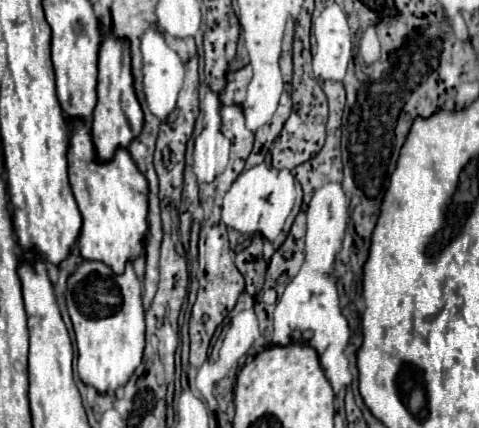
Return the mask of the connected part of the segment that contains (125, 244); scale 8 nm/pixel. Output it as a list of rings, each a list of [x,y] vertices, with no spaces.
[[[80,120],[70,126],[72,138],[68,150],[68,174],[82,214],[82,230],[78,236],[80,254],[86,260],[104,262],[114,274],[122,274],[126,262],[134,262],[142,254],[148,238],[148,180],[124,148],[118,148],[110,162],[98,164],[94,160],[90,126]]]

